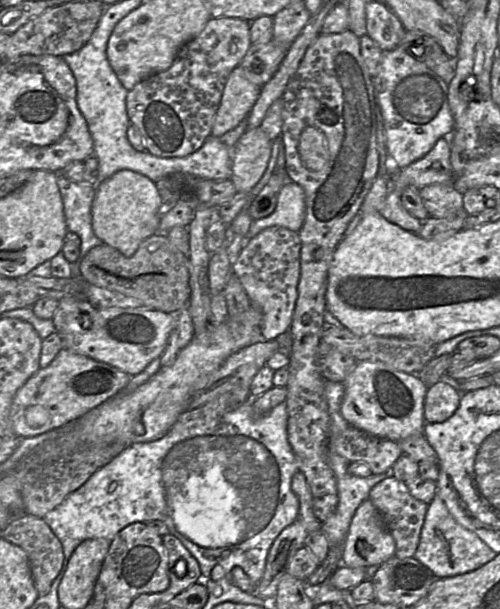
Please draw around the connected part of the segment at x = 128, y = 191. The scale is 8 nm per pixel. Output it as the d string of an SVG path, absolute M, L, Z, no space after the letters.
M119 170L96 185L91 208L92 228L104 244L129 257L142 241L159 232L165 208L155 182L132 170Z

